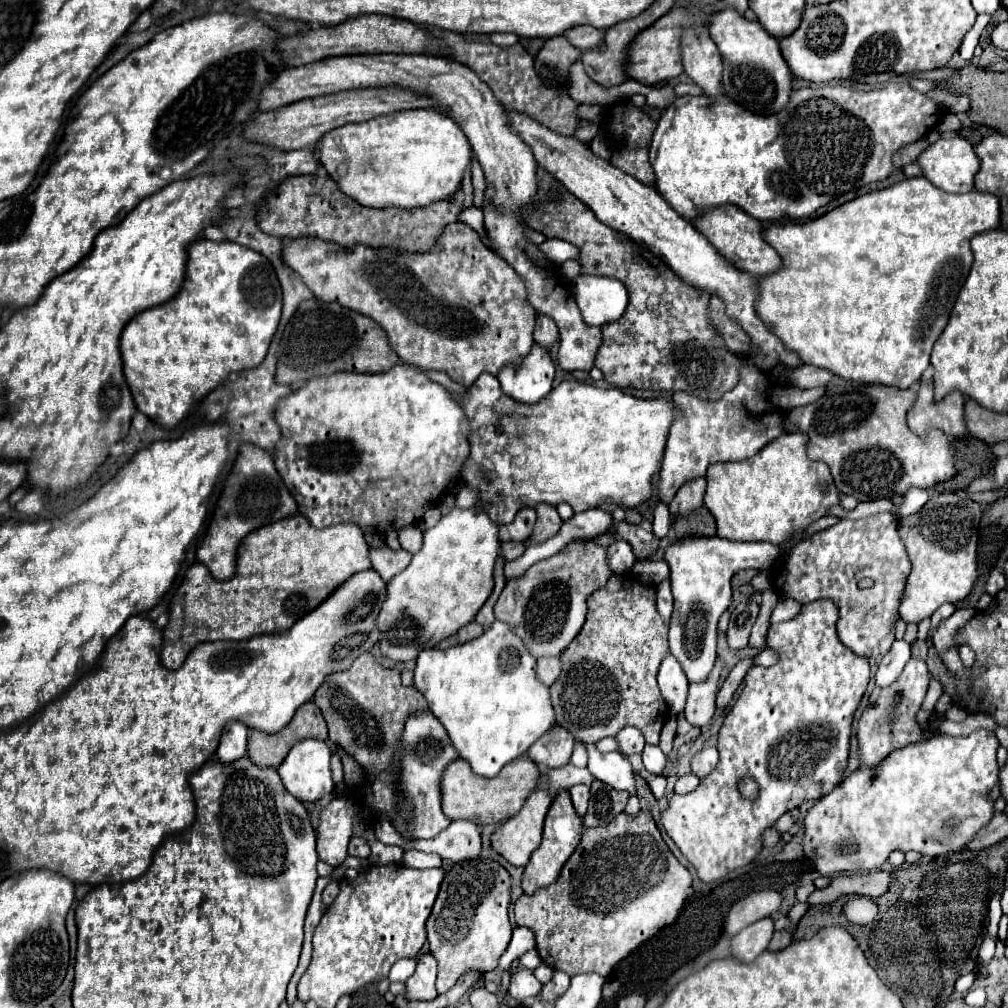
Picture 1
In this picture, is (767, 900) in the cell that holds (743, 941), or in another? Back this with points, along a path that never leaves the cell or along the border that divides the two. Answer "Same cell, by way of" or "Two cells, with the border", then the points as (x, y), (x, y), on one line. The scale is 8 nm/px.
Two cells, with the border (731, 936), (736, 935), (745, 927), (748, 927), (749, 925), (756, 923), (757, 921), (766, 919), (767, 917), (773, 918)

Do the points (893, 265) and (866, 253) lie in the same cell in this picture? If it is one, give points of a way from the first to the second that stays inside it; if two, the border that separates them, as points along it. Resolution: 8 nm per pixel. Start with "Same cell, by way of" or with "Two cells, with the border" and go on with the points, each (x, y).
Same cell, by way of (879, 257)

